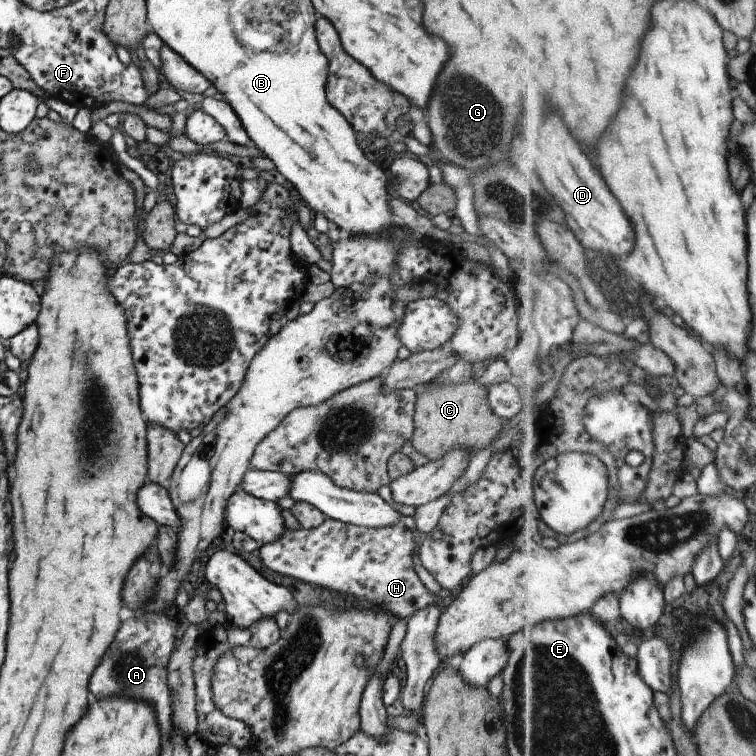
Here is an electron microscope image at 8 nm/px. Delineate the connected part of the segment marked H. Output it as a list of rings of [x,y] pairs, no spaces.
[[[326,518],[311,530],[285,529],[279,538],[258,547],[258,556],[263,566],[277,574],[371,602],[373,606],[391,612],[397,619],[408,619],[438,599],[425,589],[413,571],[413,550],[415,544],[411,532],[401,523],[365,528]]]

